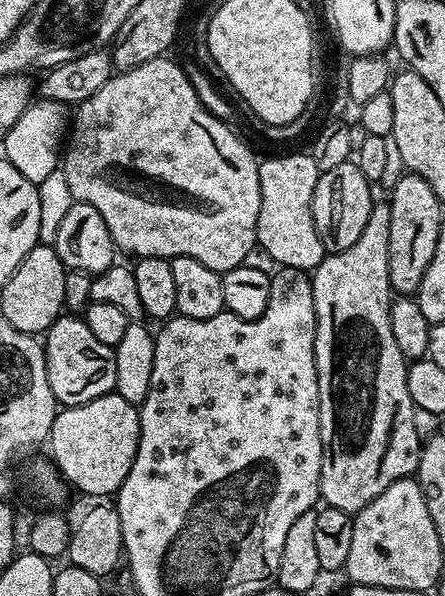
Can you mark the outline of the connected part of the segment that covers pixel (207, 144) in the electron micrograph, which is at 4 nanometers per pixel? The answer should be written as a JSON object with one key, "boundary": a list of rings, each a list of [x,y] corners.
{"boundary":[[[161,56],[154,60],[146,60],[146,64],[138,64],[134,68],[129,70],[122,70],[113,73],[110,80],[106,80],[106,84],[102,84],[102,88],[98,88],[98,92],[94,92],[94,96],[90,96],[90,100],[80,103],[75,107],[74,117],[71,119],[70,137],[66,142],[66,149],[62,154],[62,169],[66,176],[66,184],[70,184],[70,192],[73,199],[78,202],[85,202],[90,204],[94,208],[98,208],[98,213],[102,215],[102,220],[106,220],[106,228],[110,228],[110,236],[114,240],[117,251],[123,252],[124,250],[128,254],[136,254],[137,259],[142,258],[167,258],[169,260],[174,258],[181,258],[182,256],[190,256],[194,260],[198,260],[198,264],[206,264],[206,268],[211,270],[225,271],[233,270],[236,266],[242,266],[243,260],[246,257],[246,252],[250,251],[250,248],[256,244],[256,225],[258,224],[258,208],[260,207],[260,181],[258,180],[258,172],[260,171],[258,165],[258,158],[252,155],[252,150],[231,130],[229,123],[220,118],[216,118],[210,111],[205,110],[202,104],[202,100],[198,98],[198,93],[195,92],[191,86],[190,80],[187,78],[187,74],[184,71],[183,65],[178,61],[171,62],[171,57]]]}

